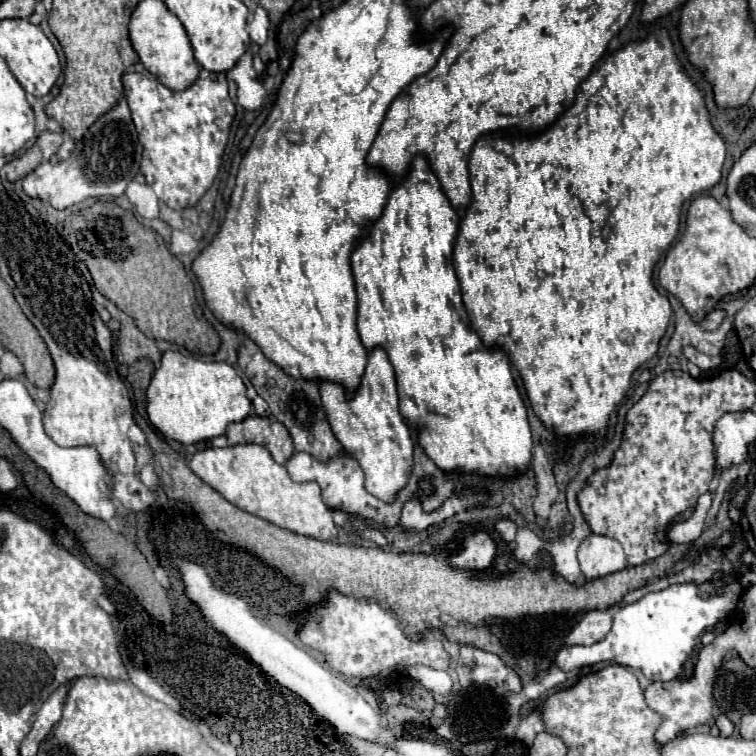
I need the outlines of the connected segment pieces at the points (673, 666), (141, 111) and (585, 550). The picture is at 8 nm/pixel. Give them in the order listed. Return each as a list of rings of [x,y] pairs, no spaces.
[[[673,584],[663,592],[645,594],[641,600],[615,612],[613,628],[609,630],[605,640],[591,646],[565,646],[559,650],[555,664],[567,672],[599,662],[617,662],[621,666],[641,670],[645,678],[653,682],[673,680],[691,654],[695,640],[703,634],[703,630],[713,628],[735,610],[739,594],[741,586],[737,584],[725,586],[721,594],[709,598],[701,598],[695,584]]]
[[[127,72],[123,74],[123,88],[139,134],[139,142],[143,146],[141,174],[145,176],[147,184],[153,188],[157,198],[173,210],[185,210],[195,206],[201,200],[201,196],[211,188],[219,172],[221,156],[227,144],[227,134],[221,132],[219,128],[228,131],[229,137],[229,130],[235,116],[235,104],[227,94],[225,74],[209,74],[207,78],[197,78],[187,90],[175,92],[175,90],[169,90],[165,84],[161,84],[155,76]]]
[[[589,534],[581,542],[577,550],[577,558],[581,564],[581,572],[585,574],[587,580],[627,568],[627,558],[619,542],[599,534]]]

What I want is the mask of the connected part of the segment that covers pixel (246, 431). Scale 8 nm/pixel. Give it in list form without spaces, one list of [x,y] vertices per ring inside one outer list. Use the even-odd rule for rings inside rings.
[[[249,416],[243,422],[233,422],[231,426],[227,426],[225,436],[231,446],[243,442],[265,446],[277,464],[285,464],[295,452],[289,430],[275,418]]]

